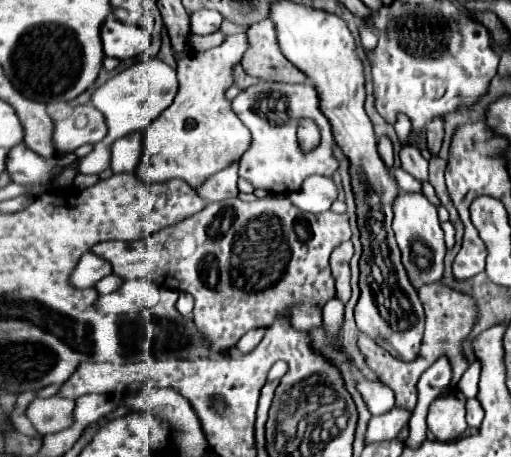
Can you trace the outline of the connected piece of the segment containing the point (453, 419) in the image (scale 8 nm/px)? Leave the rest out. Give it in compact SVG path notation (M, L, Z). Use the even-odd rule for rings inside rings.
M452 392L450 396L436 398L430 408L428 408L428 430L436 436L436 440L454 440L462 436L462 432L468 428L464 420L464 394L462 392Z

